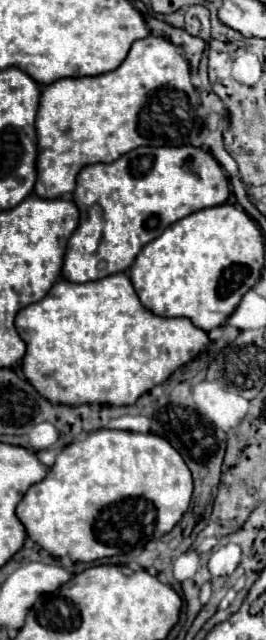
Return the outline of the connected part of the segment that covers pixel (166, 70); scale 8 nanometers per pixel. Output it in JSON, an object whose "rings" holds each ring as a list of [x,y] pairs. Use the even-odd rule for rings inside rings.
{"rings":[[[147,36],[135,40],[125,62],[101,76],[61,78],[41,92],[35,130],[37,130],[37,182],[33,192],[39,198],[61,198],[75,190],[75,176],[87,164],[113,162],[139,146],[185,146],[197,126],[199,94],[191,84],[189,64],[181,50],[167,38]]]}

